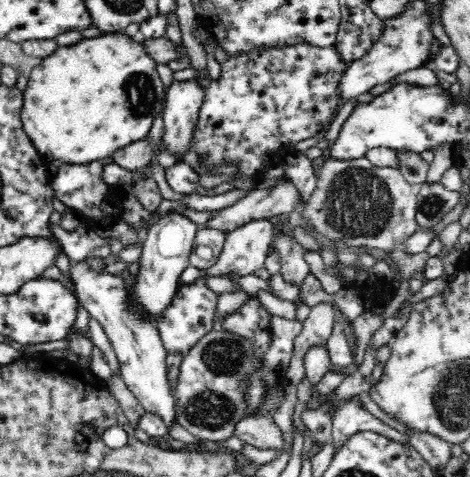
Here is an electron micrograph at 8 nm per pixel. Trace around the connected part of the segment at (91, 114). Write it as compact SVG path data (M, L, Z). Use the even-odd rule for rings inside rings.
M122 31L104 33L101 37L93 37L93 39L84 37L80 42L72 46L58 46L49 57L41 60L41 63L31 69L25 89L22 89L22 106L19 112L19 120L21 120L23 132L31 140L31 145L37 150L37 154L41 158L47 158L51 163L57 165L88 165L92 162L100 162L107 157L111 158L119 149L147 136L152 128L153 118L161 115L163 111L167 87L161 82L155 70L156 65L156 61L143 51L140 42L123 36Z

